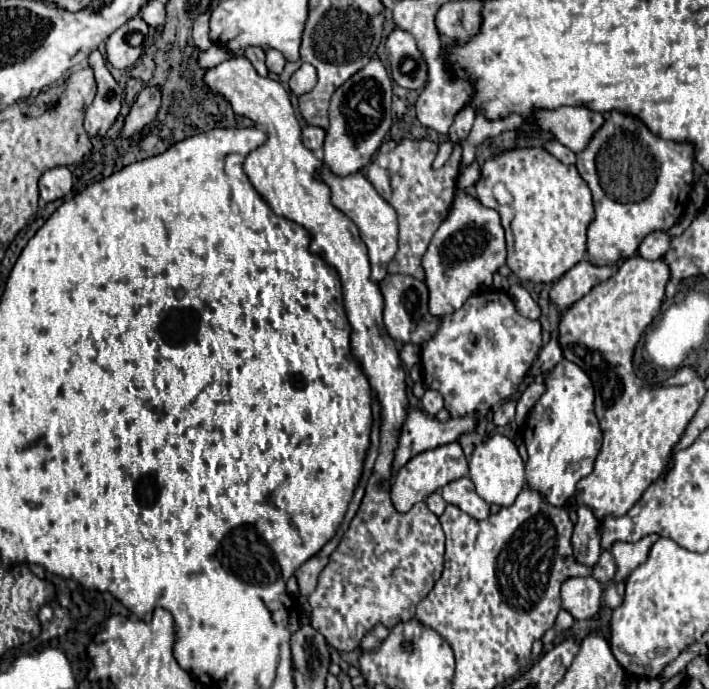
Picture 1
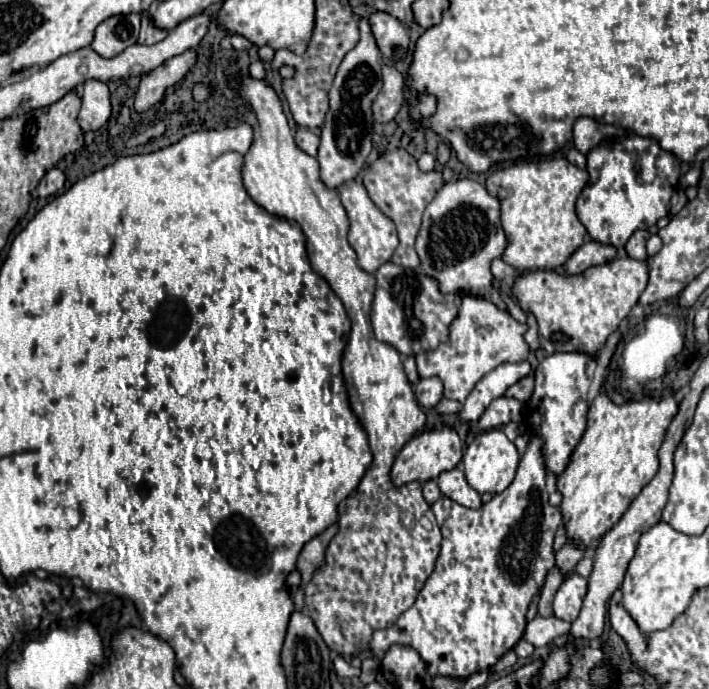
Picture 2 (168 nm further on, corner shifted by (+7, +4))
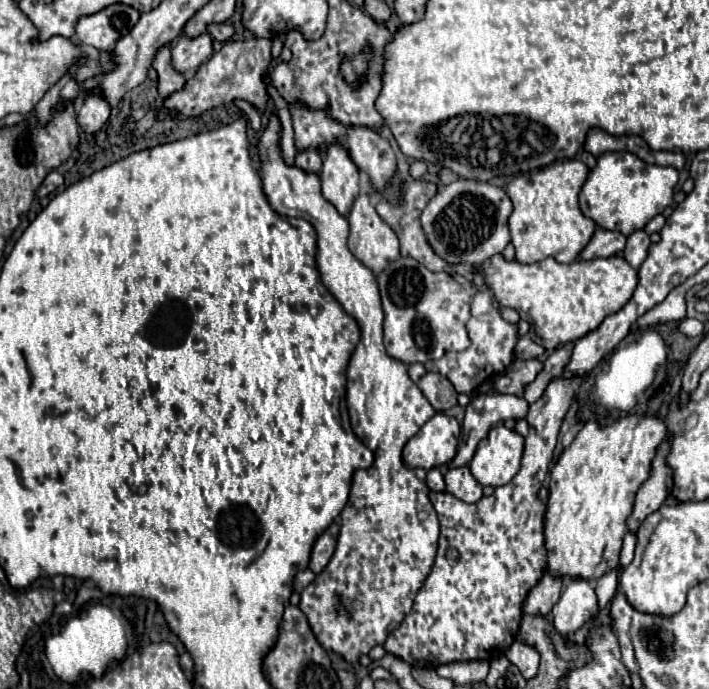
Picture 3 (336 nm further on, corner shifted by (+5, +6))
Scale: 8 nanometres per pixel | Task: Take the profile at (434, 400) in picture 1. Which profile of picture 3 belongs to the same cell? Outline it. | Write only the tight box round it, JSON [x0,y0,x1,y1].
[417,371,457,411]

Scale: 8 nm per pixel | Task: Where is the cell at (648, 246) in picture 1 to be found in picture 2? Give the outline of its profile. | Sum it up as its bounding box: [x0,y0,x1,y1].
[625,231,649,261]

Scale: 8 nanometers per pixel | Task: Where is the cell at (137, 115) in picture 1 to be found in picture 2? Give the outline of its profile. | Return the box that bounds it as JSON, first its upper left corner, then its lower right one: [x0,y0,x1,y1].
[135,49,197,113]

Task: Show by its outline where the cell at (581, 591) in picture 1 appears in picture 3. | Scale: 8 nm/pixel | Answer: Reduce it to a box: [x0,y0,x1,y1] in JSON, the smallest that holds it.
[553,579,597,635]

